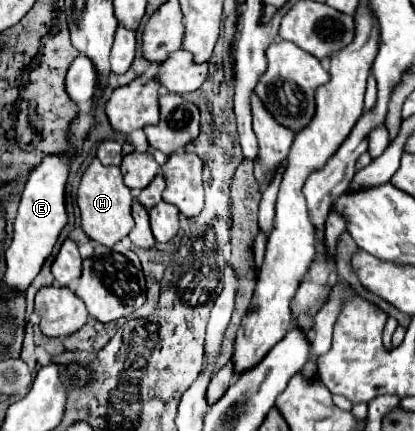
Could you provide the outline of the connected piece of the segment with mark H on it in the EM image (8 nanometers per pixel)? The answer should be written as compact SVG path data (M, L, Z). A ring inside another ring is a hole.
M97 159L89 163L85 169L79 189L77 189L77 205L81 211L81 227L83 233L97 241L99 245L113 247L117 241L129 235L131 231L131 189L125 187L123 175L119 167L105 167Z

